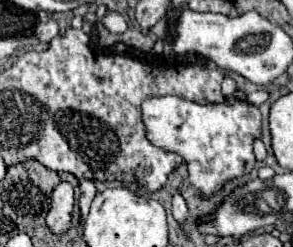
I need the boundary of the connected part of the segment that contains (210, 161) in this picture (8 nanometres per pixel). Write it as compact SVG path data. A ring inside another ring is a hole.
M150 96L142 102L140 114L148 142L182 156L188 166L188 182L202 200L210 200L228 180L250 174L256 164L252 146L262 132L262 114L250 102L198 104L182 96Z

